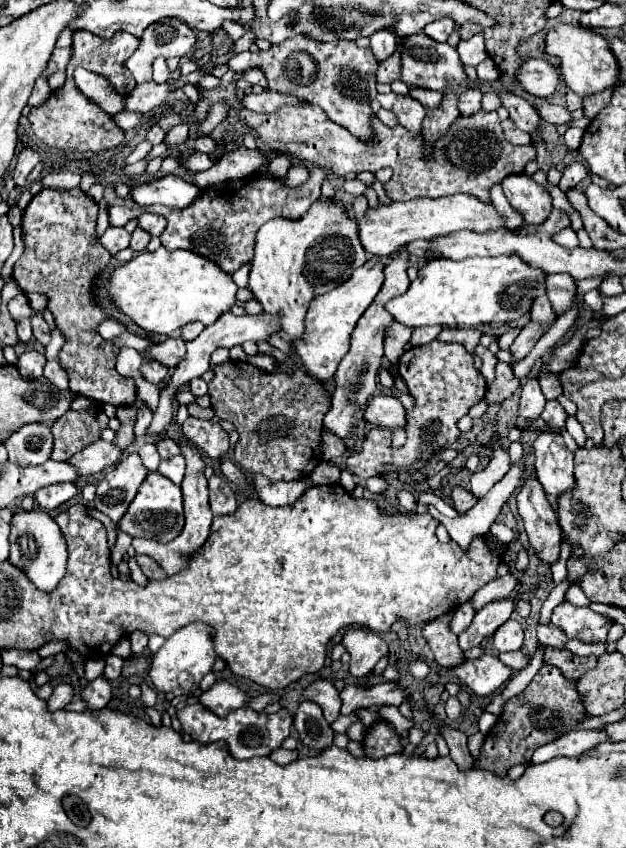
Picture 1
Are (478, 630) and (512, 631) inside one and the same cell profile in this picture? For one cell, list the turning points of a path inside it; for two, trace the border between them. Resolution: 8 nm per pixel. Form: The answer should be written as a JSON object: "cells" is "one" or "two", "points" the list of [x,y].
{"cells":"two","points":[[492,636],[505,621],[514,617]]}

